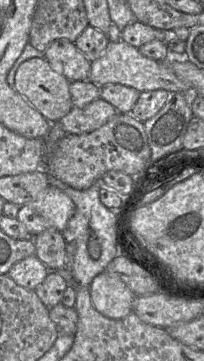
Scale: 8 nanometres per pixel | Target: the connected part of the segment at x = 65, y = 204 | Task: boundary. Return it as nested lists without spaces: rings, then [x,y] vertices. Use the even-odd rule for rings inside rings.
[[[49,185],[36,200],[20,206],[17,219],[31,236],[54,228],[62,232],[75,213],[75,204],[62,190]]]

